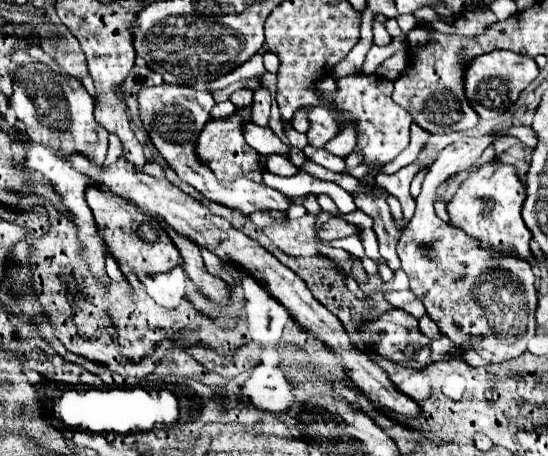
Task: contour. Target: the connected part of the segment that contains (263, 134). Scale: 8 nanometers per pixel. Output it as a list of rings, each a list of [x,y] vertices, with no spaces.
[[[251,123],[245,129],[245,137],[247,137],[247,143],[251,143],[251,147],[255,147],[265,157],[269,157],[269,155],[283,155],[283,157],[287,157],[287,153],[289,153],[289,145],[283,143],[273,133],[271,127],[259,127],[259,125]]]

